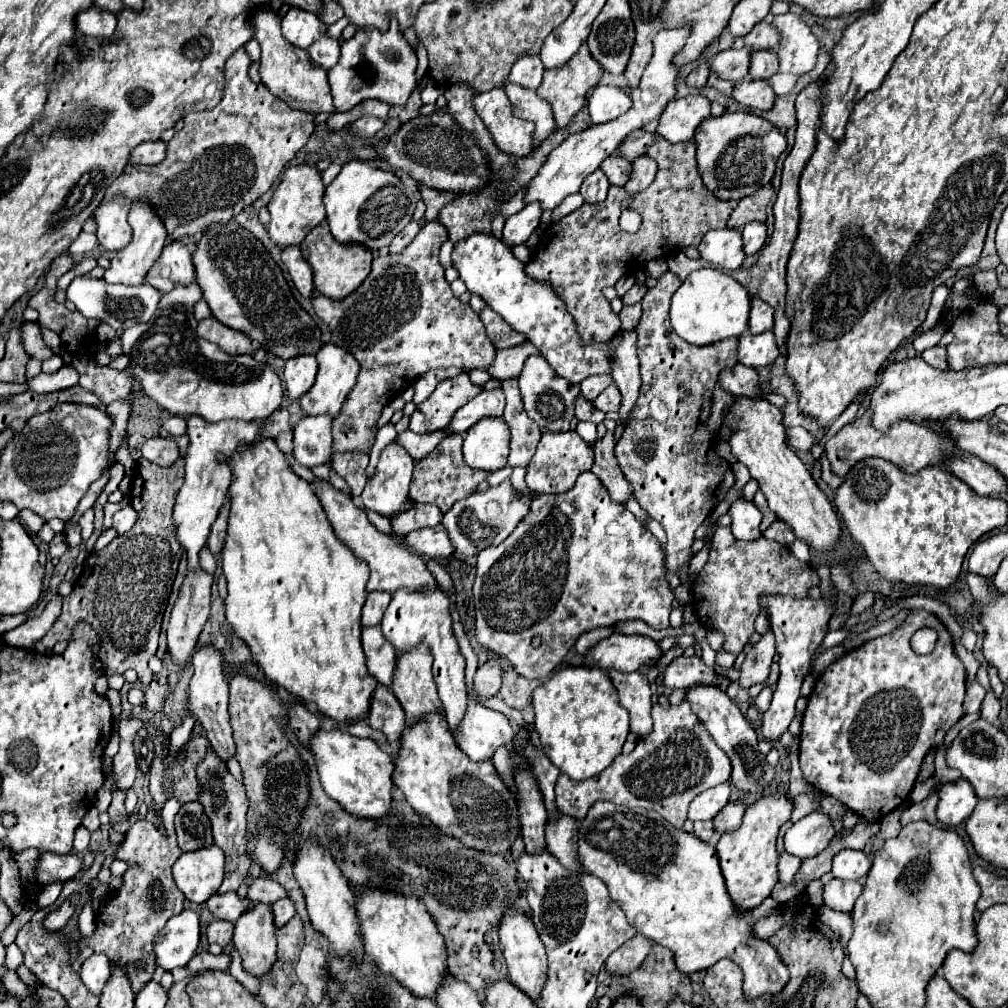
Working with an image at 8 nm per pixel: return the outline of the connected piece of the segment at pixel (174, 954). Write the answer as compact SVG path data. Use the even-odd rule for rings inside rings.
M194 911L174 915L154 939L156 965L164 971L184 967L200 943L200 917Z

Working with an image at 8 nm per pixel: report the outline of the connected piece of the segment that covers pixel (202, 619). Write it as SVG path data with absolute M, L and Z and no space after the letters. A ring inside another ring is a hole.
M194 569L192 573L186 575L180 595L178 595L178 601L172 609L172 617L170 617L170 625L168 625L168 651L170 651L172 659L180 665L180 669L184 669L188 657L192 655L192 651L198 643L198 635L208 619L210 587L212 587L212 575L206 573L204 569Z

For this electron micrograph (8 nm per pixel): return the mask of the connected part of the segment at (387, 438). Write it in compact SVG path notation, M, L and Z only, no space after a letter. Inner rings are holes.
M388 423L388 425L384 425L380 431L378 431L378 435L376 435L376 443L374 443L374 447L372 447L372 451L370 451L370 465L368 465L368 475L372 475L374 473L374 469L376 469L376 463L378 463L378 455L380 455L380 451L390 443L390 441L394 441L396 439L396 429L394 429L394 425L392 423Z

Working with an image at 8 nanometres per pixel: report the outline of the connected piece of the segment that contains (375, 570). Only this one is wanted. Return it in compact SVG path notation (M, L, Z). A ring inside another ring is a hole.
M318 479L312 483L314 485L314 493L318 495L332 527L334 533L340 541L344 541L360 559L368 561L370 565L370 581L366 585L366 591L388 591L394 593L398 587L406 587L412 591L418 589L426 589L426 587L434 587L436 579L434 575L426 569L422 557L418 553L412 553L410 549L406 549L402 543L398 543L394 537L380 533L366 517L366 511L356 507L352 503L352 497L334 489L330 481L326 479Z

